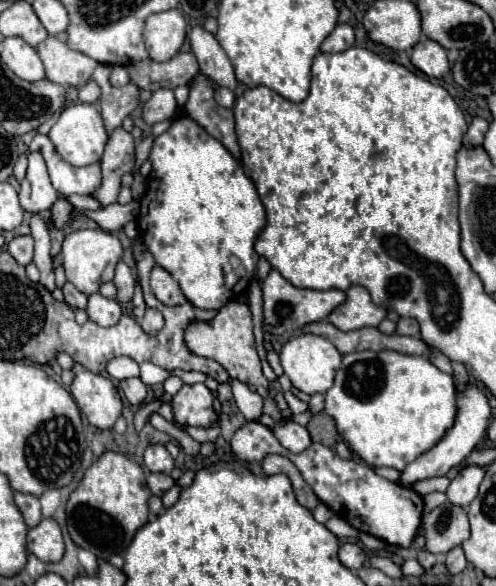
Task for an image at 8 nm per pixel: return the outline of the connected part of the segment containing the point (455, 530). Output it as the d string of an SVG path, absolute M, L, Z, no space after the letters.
M444 504L426 512L422 518L426 550L432 554L450 552L470 536L466 510L454 504Z

